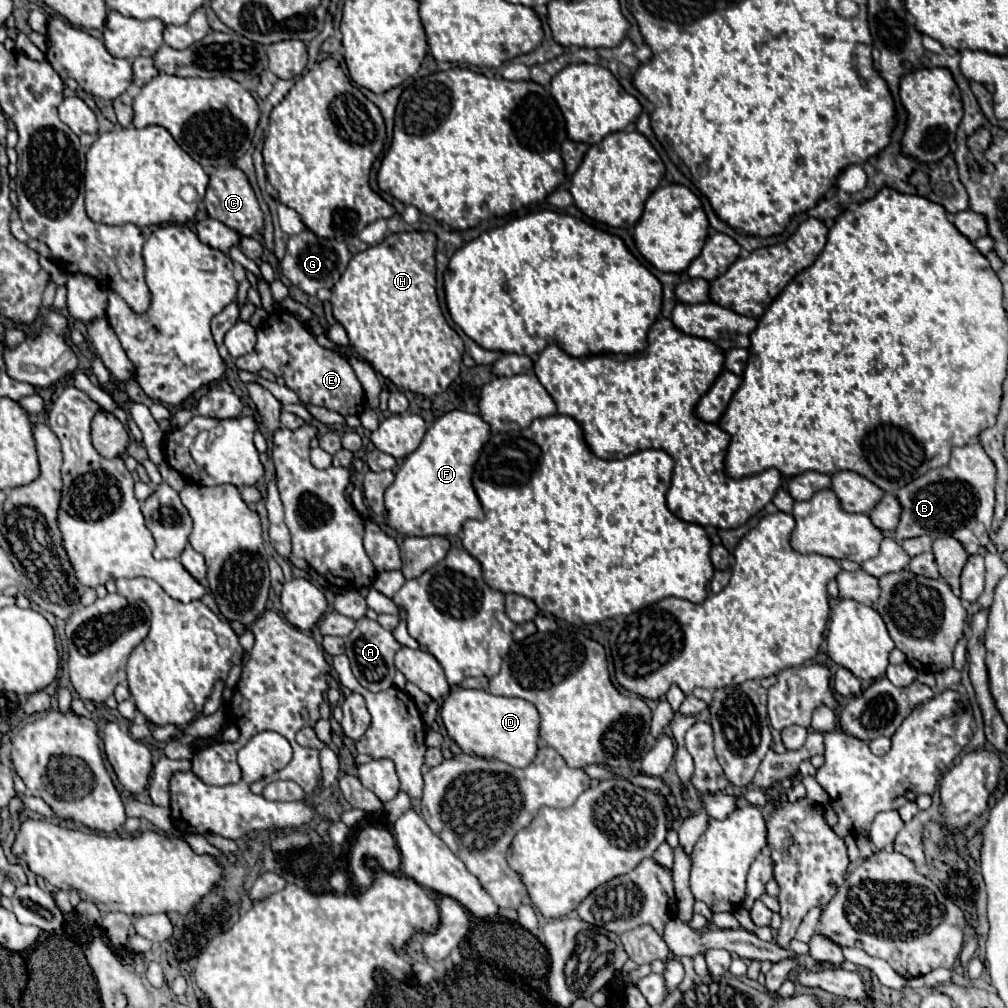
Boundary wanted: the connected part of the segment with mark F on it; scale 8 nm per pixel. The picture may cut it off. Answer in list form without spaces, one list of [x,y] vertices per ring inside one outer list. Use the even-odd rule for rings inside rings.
[[[452,410],[440,416],[426,432],[420,448],[404,458],[396,480],[386,490],[386,522],[404,536],[454,536],[470,518],[484,518],[482,504],[472,486],[474,464],[490,440],[490,426],[478,414]]]

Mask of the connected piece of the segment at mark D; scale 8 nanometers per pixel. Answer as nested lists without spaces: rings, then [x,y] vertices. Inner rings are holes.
[[[460,688],[452,690],[444,698],[440,714],[450,738],[462,748],[464,754],[498,758],[514,768],[526,768],[536,758],[540,714],[528,700],[494,696],[486,690]]]

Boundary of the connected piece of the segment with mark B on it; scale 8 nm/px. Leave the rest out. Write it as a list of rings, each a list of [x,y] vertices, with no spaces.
[[[978,440],[954,448],[946,466],[930,470],[896,492],[902,504],[902,518],[896,526],[896,540],[902,542],[922,534],[930,538],[952,536],[962,544],[976,542],[982,544],[988,552],[996,552],[996,546],[986,536],[986,528],[990,526],[994,514],[994,484],[996,466]]]

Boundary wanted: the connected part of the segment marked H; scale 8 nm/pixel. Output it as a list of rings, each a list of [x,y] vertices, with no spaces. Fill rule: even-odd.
[[[398,232],[386,236],[380,244],[358,252],[340,282],[332,288],[332,310],[336,320],[346,328],[356,354],[372,364],[376,372],[394,382],[402,390],[422,396],[444,392],[460,374],[464,342],[454,328],[448,326],[436,296],[436,234],[432,232]]]

